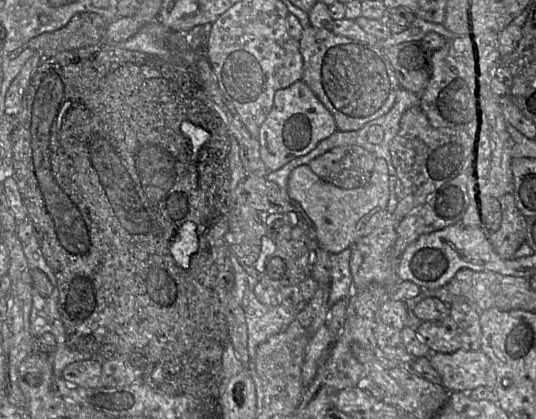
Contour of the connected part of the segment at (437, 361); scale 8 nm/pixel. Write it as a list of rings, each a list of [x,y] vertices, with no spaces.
[[[481,350],[432,353],[429,359],[448,392],[469,394],[478,387],[486,387],[487,373],[492,362]]]

